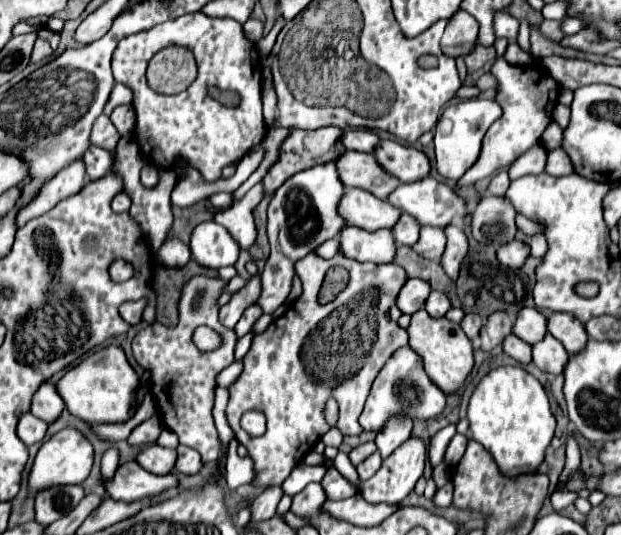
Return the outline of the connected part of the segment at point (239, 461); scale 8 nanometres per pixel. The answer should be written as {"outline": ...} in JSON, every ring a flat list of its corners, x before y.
{"outline":[[233,440,229,446,229,458,227,458,227,484,229,490,235,490,241,484,249,484,255,478,255,466,251,458,239,458,237,456,237,442]]}

